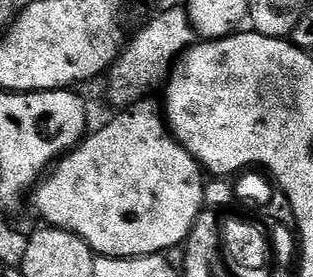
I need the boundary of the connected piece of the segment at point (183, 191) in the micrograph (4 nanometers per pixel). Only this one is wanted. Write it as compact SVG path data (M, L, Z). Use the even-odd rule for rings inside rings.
M139 100L115 113L111 122L106 122L98 131L87 133L86 137L70 151L69 154L62 155L54 163L52 169L37 183L34 194L34 210L43 218L45 225L50 228L67 230L76 236L80 236L90 245L95 255L106 255L114 258L138 258L148 257L150 254L161 255L173 246L181 246L185 243L189 233L192 232L193 225L204 209L204 171L199 166L198 161L184 149L181 144L174 139L170 133L169 125L161 113L154 111L154 106L150 100Z

